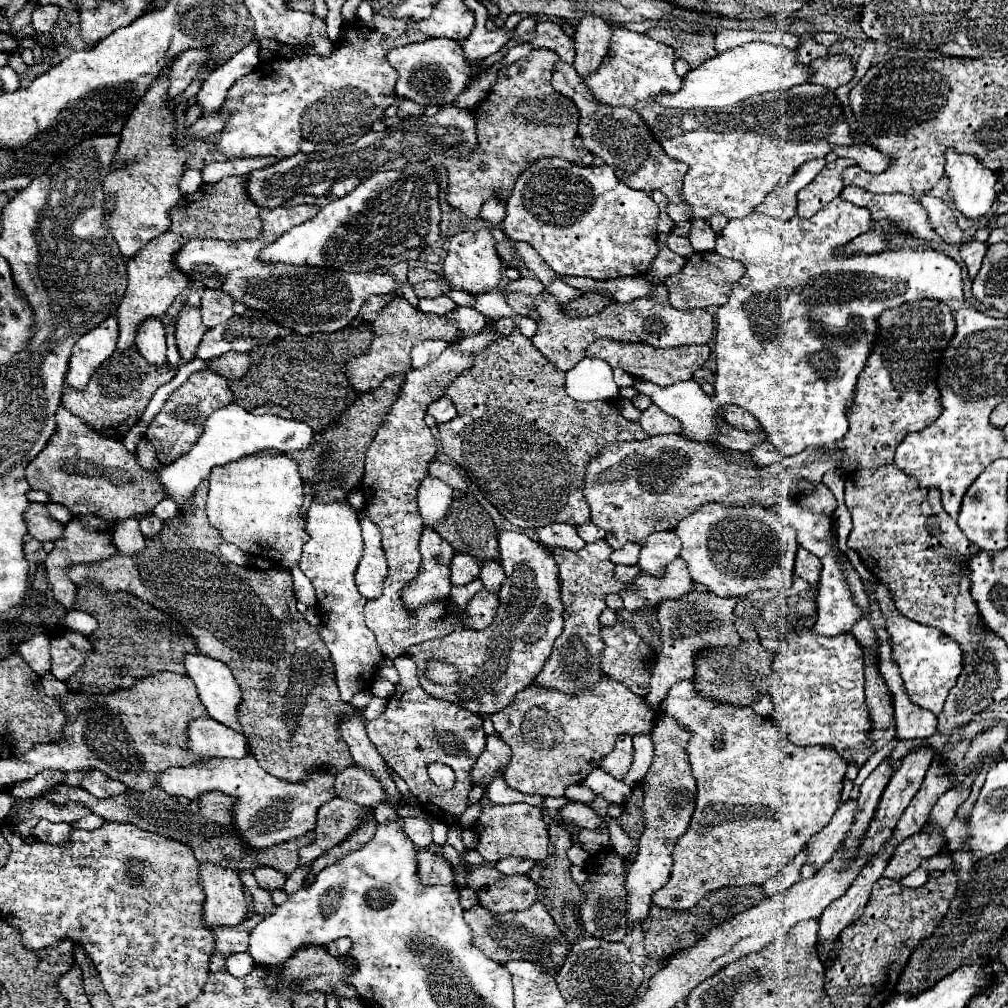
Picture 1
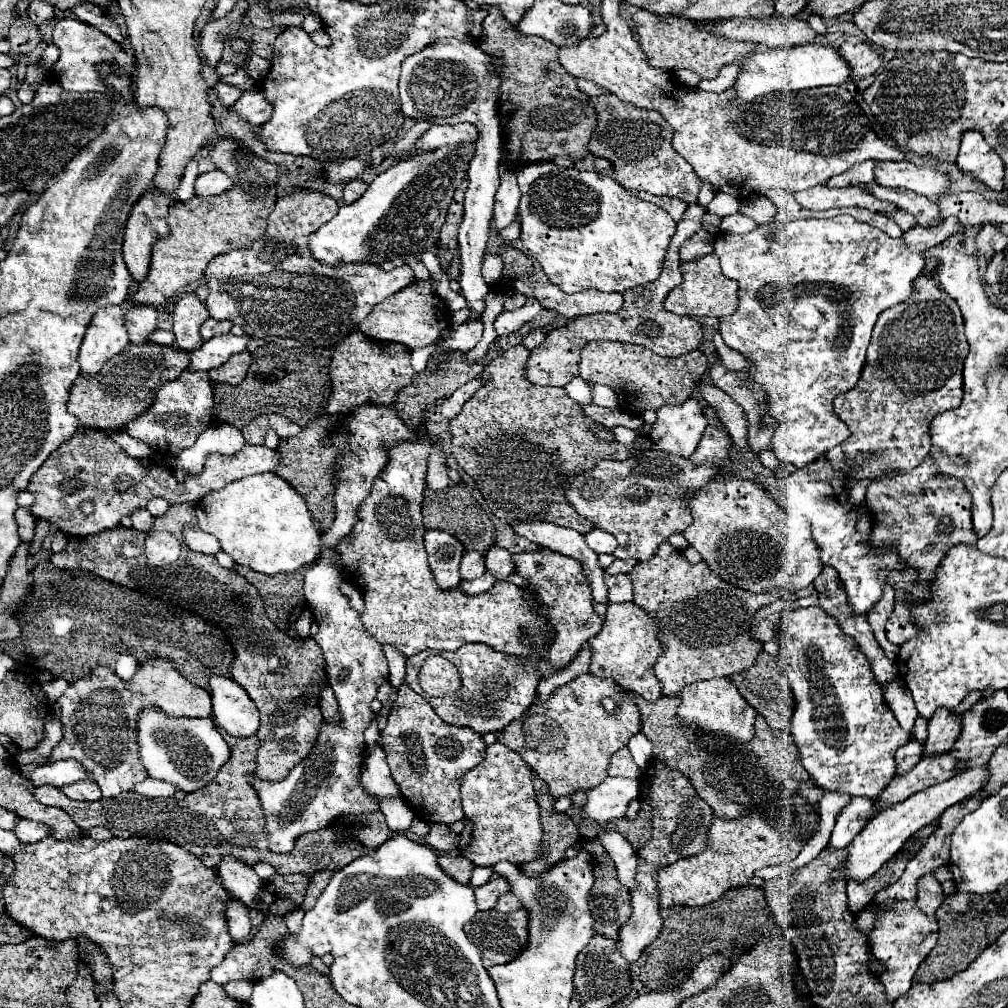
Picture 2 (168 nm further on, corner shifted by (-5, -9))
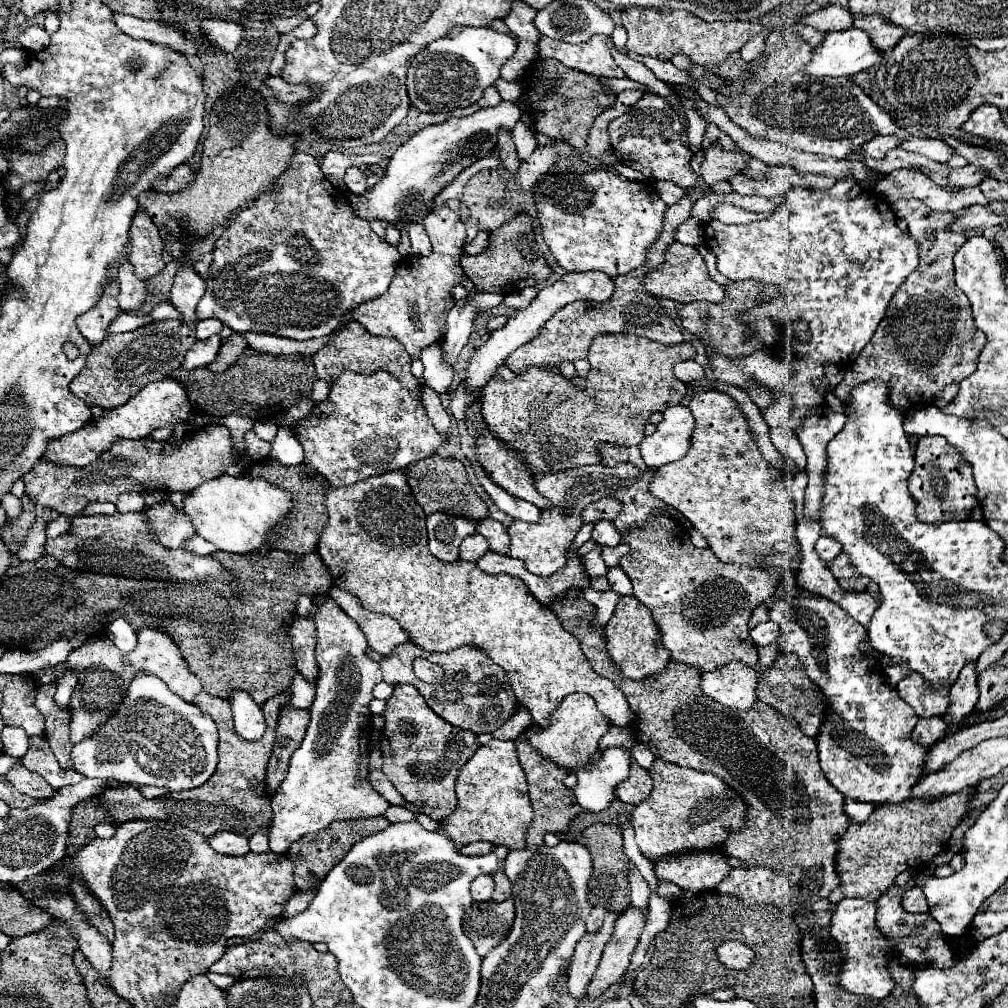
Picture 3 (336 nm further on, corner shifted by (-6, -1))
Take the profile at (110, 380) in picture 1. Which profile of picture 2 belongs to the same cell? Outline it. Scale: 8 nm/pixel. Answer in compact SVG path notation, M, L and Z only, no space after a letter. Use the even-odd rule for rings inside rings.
M130 343L120 355L110 359L96 377L78 377L68 399L68 411L78 417L86 427L102 431L120 431L136 415L142 415L152 407L158 389L164 383L170 383L188 369L190 357L184 351L174 351L174 347L164 347L156 343L134 345Z

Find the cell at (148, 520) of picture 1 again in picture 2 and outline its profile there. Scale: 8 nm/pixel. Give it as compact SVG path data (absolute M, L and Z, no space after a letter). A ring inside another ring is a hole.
M146 509L144 511L136 511L130 519L132 519L132 525L134 525L136 531L146 533L146 531L150 531L154 527L154 517Z

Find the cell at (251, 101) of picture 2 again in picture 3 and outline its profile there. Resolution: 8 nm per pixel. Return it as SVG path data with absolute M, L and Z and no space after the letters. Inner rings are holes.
M269 77L267 85L273 89L275 97L283 103L301 103L307 97L311 99L311 87L307 87L307 83L301 85L289 85L287 81L283 81L281 77Z

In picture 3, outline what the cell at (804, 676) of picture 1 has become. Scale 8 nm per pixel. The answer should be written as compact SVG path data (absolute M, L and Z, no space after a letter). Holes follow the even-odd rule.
M799 597L795 601L775 601L769 619L779 625L781 651L797 653L807 675L821 687L829 705L827 719L817 737L821 769L835 789L861 803L901 803L911 795L911 787L923 777L929 747L911 739L917 723L915 711L883 679L875 657L861 653L865 629L837 603L825 597Z

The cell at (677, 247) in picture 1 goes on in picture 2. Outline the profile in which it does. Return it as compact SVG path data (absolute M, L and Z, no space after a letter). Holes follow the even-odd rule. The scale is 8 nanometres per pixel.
M698 203L690 205L686 209L682 221L678 223L674 237L670 239L666 259L664 259L664 269L656 281L628 289L624 293L624 305L618 313L596 313L596 315L580 316L562 329L554 329L552 333L548 333L544 343L536 349L536 353L534 353L534 349L530 351L530 359L526 363L526 377L538 385L554 385L554 387L568 385L578 375L580 351L584 349L586 343L590 343L594 339L608 339L608 341L642 345L642 347L654 351L662 357L678 357L682 353L698 349L704 341L704 327L694 317L668 313L664 309L664 299L672 291L672 287L682 283L678 249L680 249L680 243L690 239L700 229L704 213L706 213L706 209Z

